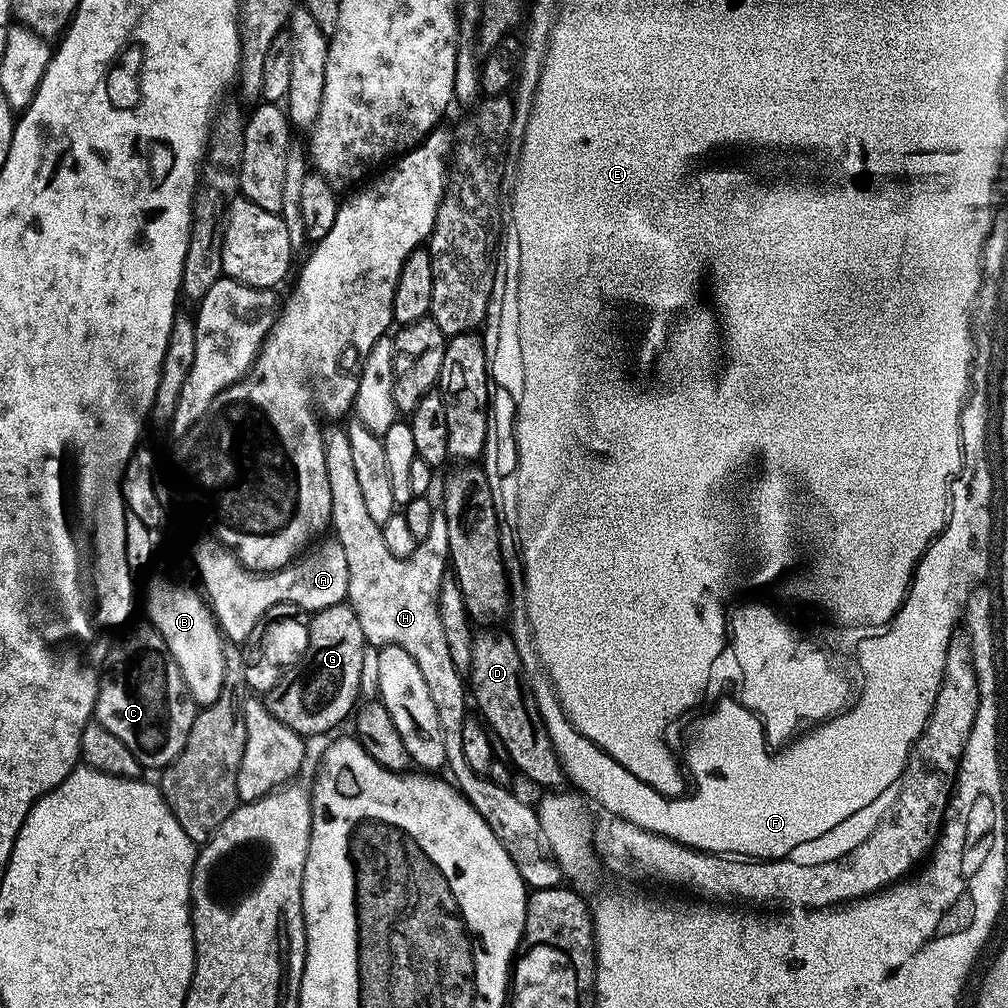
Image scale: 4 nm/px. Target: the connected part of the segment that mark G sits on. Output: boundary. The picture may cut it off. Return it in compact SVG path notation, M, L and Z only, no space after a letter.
M345 602L315 613L312 616L312 626L308 629L306 651L299 665L300 673L297 676L289 675L278 686L274 686L272 692L267 693L266 703L270 714L274 714L278 722L290 726L290 730L305 738L324 736L327 732L334 731L348 715L349 719L357 711L358 701L361 699L360 683L364 680L364 648L366 649L366 641L362 622L351 604Z

